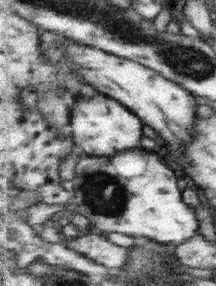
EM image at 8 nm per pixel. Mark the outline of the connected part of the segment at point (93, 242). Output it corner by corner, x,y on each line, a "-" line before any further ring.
87,232
78,239
69,239
68,246
111,268
122,270
130,263
130,249
112,243
108,236

